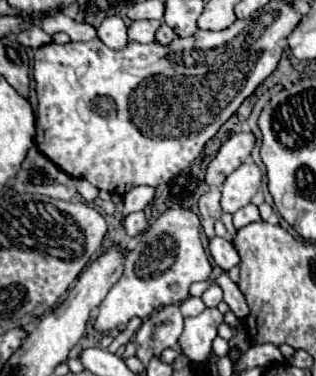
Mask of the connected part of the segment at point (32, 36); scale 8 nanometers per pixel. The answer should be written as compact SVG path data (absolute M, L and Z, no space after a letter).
M33 25L33 29L27 29L27 37L17 37L17 41L25 47L31 47L31 49L39 49L41 45L47 45L51 43L51 37L37 25Z

